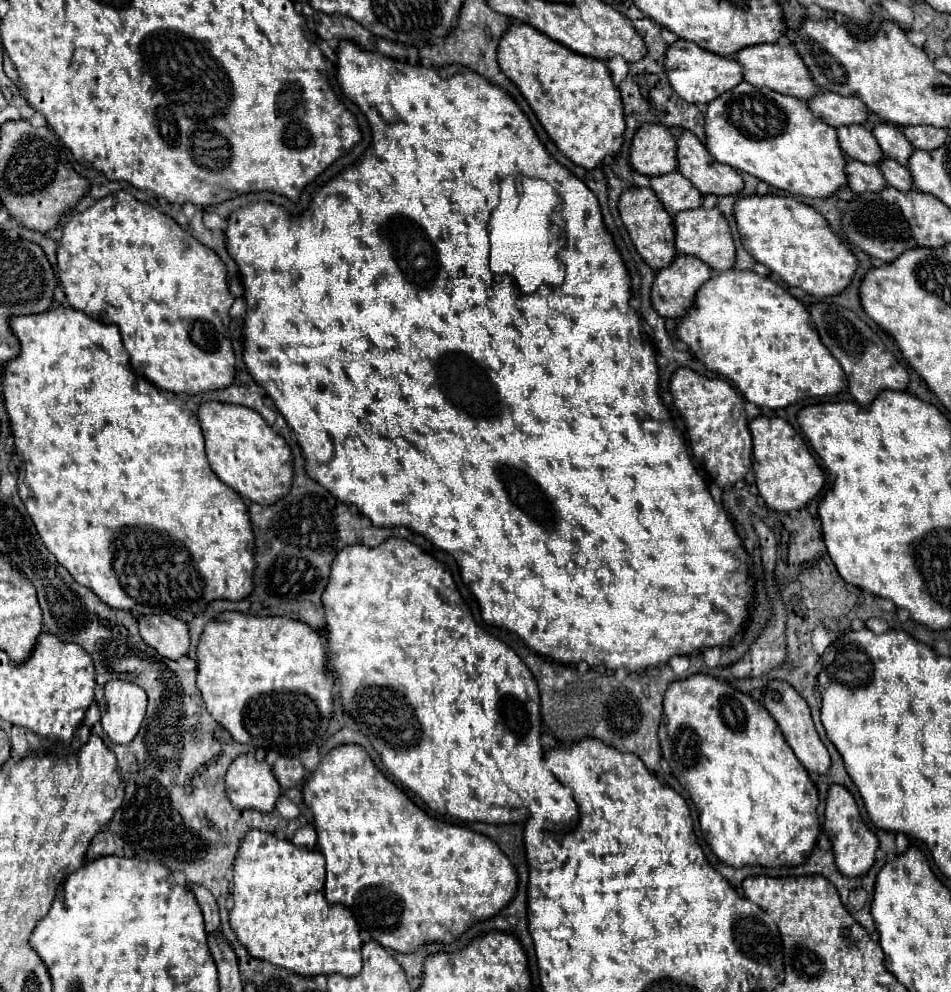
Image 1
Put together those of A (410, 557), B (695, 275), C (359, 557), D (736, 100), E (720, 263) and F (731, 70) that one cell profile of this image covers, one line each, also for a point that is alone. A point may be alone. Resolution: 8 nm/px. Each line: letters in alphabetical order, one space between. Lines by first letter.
A C
B
D
E
F

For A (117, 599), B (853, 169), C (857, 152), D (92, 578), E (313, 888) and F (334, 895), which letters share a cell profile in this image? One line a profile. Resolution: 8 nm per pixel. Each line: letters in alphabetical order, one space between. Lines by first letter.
A D
B
C
E
F

